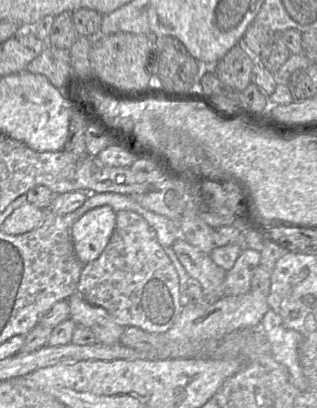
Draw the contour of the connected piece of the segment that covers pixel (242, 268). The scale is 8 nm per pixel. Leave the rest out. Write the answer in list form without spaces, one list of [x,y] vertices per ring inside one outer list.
[[[243,248],[233,267],[226,272],[223,282],[223,295],[239,296],[251,289],[251,278],[260,264],[260,252]]]

